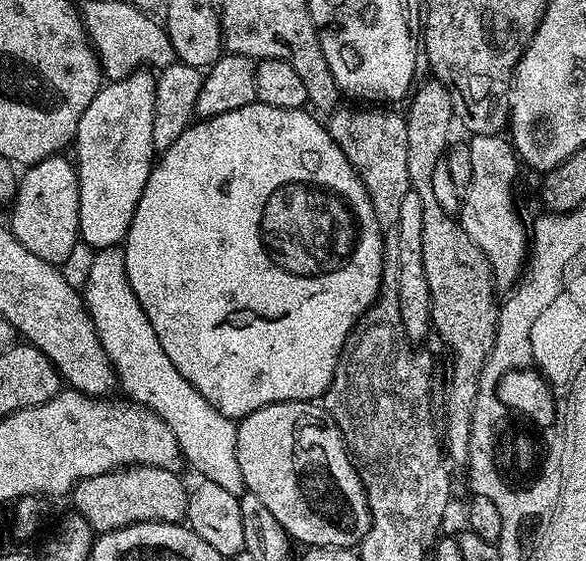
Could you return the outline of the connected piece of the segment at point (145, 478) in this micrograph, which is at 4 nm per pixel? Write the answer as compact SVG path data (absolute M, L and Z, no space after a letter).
M134 464L115 468L94 478L79 480L70 493L74 512L84 518L93 533L99 534L142 522L178 524L188 514L189 485L184 485L170 468Z

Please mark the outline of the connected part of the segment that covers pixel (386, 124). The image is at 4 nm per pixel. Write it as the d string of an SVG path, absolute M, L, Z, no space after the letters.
M340 106L326 120L328 133L352 163L352 169L362 178L374 206L374 214L384 234L385 245L396 243L398 213L402 211L402 198L410 190L407 176L407 122L403 115L387 112L384 106Z

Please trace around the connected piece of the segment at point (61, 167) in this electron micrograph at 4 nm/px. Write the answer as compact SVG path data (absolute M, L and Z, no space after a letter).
M57 154L39 160L36 164L27 165L23 169L16 186L16 195L11 201L12 224L10 230L30 250L30 254L38 254L42 262L61 266L70 256L77 241L80 240L80 175L76 172L75 163L71 159L67 160L67 155Z

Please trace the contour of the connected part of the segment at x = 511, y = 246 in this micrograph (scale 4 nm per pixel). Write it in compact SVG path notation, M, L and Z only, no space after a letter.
M482 134L473 135L471 139L467 141L467 146L472 172L470 182L462 192L458 219L462 230L466 230L470 238L474 238L474 246L478 246L482 254L486 254L497 289L511 289L523 277L530 260L530 232L526 224L524 228L520 221L520 212L512 197L518 157L507 135Z

